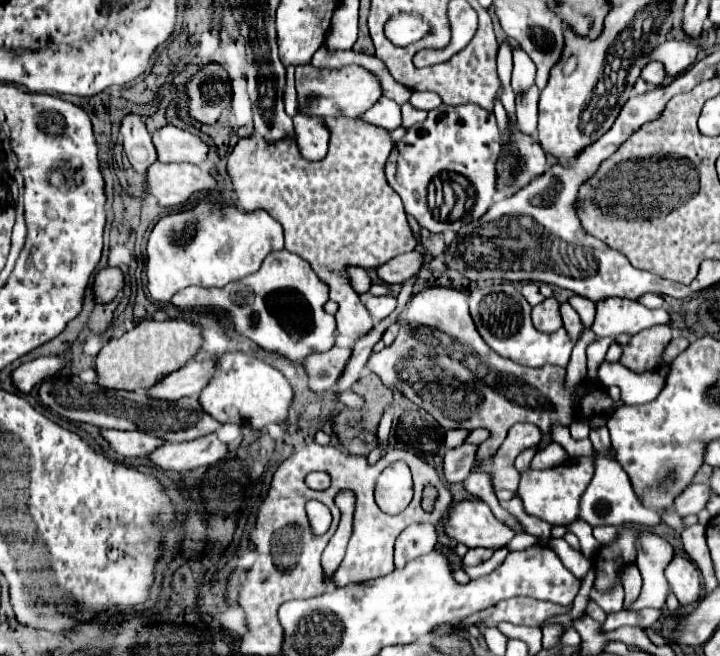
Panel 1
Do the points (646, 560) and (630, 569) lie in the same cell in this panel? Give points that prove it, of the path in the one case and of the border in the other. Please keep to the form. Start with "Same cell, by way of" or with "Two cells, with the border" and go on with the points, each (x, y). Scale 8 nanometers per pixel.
Two cells, with the border (627, 611), (627, 608), (635, 602), (636, 597), (639, 597), (642, 588), (641, 571), (637, 563), (634, 562)

